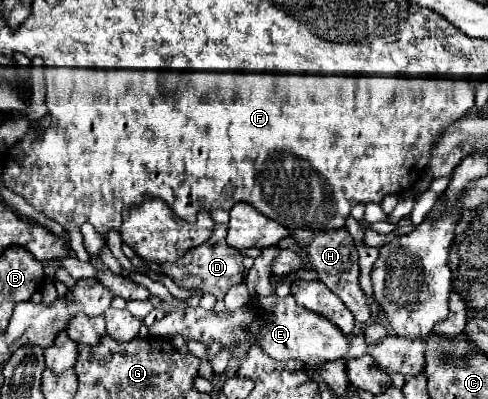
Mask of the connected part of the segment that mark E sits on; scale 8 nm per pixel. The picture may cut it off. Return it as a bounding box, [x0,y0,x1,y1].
[149,295,351,367]

